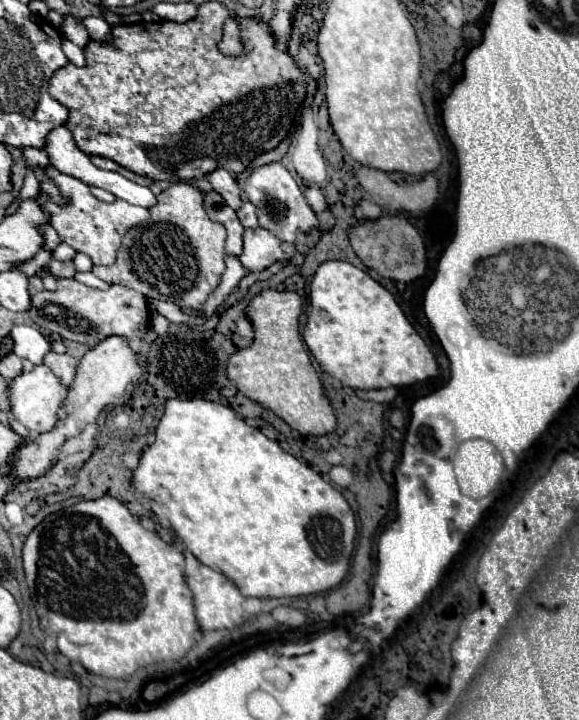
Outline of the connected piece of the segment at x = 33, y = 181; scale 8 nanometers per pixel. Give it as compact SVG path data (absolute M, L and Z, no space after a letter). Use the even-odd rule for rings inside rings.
M28 169L28 174L26 174L26 178L24 179L24 184L21 188L21 191L18 197L8 206L8 210L6 210L6 214L12 214L12 210L17 210L20 202L22 200L26 200L28 198L34 197L39 191L39 182L33 173L33 169Z

